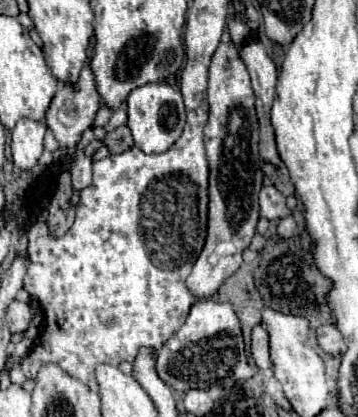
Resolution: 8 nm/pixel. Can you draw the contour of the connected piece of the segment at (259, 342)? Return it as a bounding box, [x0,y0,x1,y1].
[251,324,271,368]

